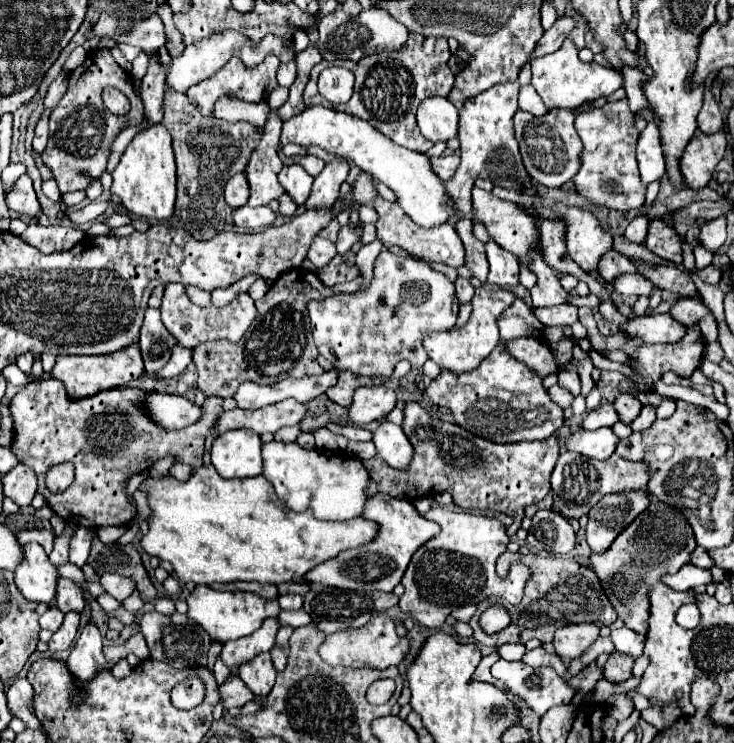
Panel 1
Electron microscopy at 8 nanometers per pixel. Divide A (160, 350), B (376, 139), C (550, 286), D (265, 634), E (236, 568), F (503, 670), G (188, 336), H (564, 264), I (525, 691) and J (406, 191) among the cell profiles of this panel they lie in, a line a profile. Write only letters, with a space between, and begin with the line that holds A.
A
B J
C
D
E
F I
G
H

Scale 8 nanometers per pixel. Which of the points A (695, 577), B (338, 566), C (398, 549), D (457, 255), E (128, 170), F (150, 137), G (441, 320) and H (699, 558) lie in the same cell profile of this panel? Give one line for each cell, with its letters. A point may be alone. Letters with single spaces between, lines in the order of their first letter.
A
B C
D
E F
G
H

